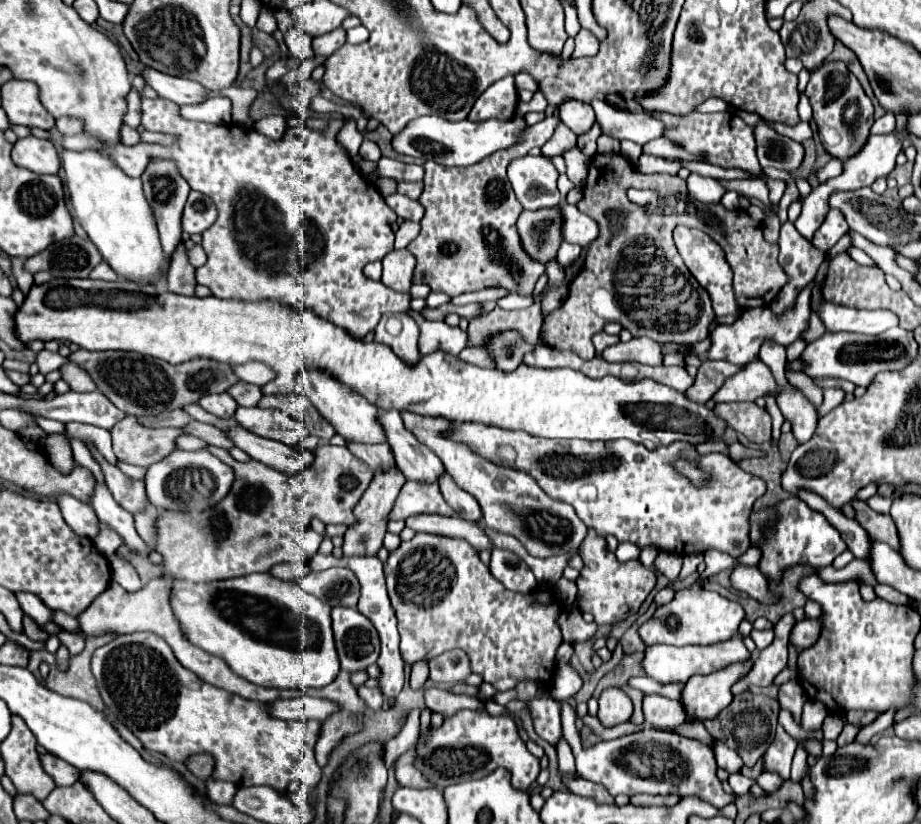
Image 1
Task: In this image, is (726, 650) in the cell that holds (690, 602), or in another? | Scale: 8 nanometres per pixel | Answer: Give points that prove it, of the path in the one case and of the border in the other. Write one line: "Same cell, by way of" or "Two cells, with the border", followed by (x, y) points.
Two cells, with the border (646, 646), (656, 644), (667, 644), (677, 647), (684, 647), (685, 645), (712, 645), (713, 643), (732, 639), (732, 636), (737, 633)

